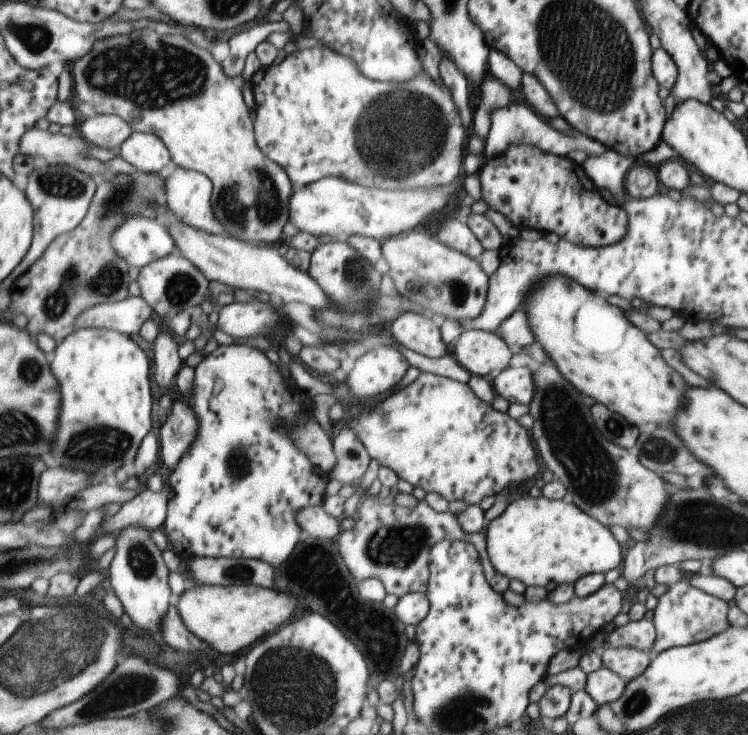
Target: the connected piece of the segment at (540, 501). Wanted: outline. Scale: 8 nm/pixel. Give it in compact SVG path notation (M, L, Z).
M530 495L518 498L508 504L500 518L486 525L484 533L492 567L509 580L518 579L526 587L552 589L592 573L604 575L616 569L622 558L620 544L606 525L588 516L569 498L554 500Z

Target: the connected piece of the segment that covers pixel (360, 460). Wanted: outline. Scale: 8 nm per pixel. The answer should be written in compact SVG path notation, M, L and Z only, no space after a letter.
M346 424L331 445L336 456L336 466L326 475L328 480L338 480L343 486L358 482L368 470L371 456L356 432Z

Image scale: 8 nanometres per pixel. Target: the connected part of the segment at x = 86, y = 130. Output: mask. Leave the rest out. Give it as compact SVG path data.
M103 115L88 119L81 126L81 135L90 144L106 149L118 149L133 136L133 127L119 115Z

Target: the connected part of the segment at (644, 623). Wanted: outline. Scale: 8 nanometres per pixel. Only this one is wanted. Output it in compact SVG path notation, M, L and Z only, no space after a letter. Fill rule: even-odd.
M644 618L630 620L626 626L615 628L608 634L604 646L606 647L635 647L642 651L649 651L656 639L653 620Z

